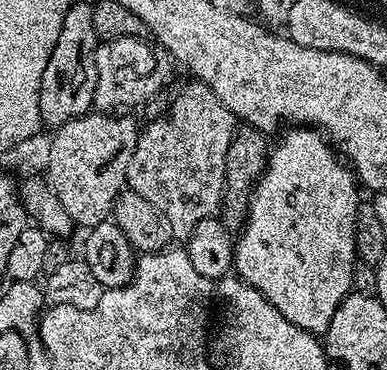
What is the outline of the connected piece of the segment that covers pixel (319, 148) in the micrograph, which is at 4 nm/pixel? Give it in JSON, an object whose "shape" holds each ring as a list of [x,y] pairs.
{"shape":[[[289,128],[280,135],[281,143],[272,147],[269,156],[269,165],[266,166],[264,174],[257,181],[257,186],[253,190],[253,197],[249,199],[249,217],[245,220],[245,226],[235,238],[233,248],[233,270],[236,277],[242,278],[248,286],[253,286],[265,297],[268,302],[275,304],[279,312],[295,324],[295,328],[303,328],[307,332],[318,336],[324,335],[327,327],[331,324],[331,316],[335,316],[335,308],[343,304],[343,300],[354,289],[353,270],[358,261],[357,249],[355,248],[355,224],[357,223],[357,190],[359,183],[350,167],[339,157],[336,150],[329,145],[324,134],[313,128]]]}

